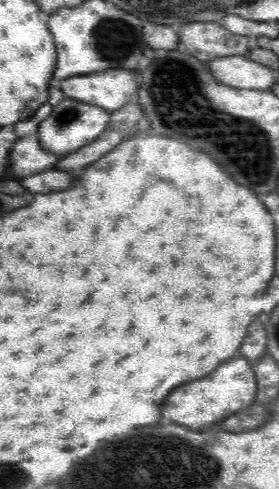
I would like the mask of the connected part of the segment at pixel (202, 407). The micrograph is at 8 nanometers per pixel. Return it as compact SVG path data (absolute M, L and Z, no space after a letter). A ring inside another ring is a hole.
M236 358L220 364L216 372L208 374L204 380L196 380L192 384L184 384L184 388L176 388L172 396L168 396L164 408L162 408L162 422L178 422L192 430L202 430L204 424L218 422L232 412L238 412L242 408L248 408L248 402L252 400L256 392L256 378L254 378L253 362L246 358Z

